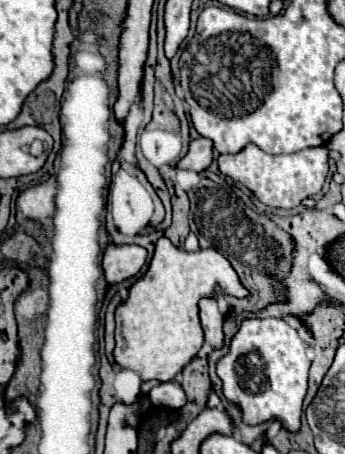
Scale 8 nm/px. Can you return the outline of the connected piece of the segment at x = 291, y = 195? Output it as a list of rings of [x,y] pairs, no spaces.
[[[249,143],[239,153],[233,155],[219,155],[219,171],[239,183],[243,183],[261,203],[267,207],[283,207],[291,209],[301,203],[305,197],[313,197],[321,191],[325,177],[329,173],[327,165],[327,153],[329,149],[325,145],[319,147],[307,147],[291,155],[269,155],[261,151],[257,145]]]

